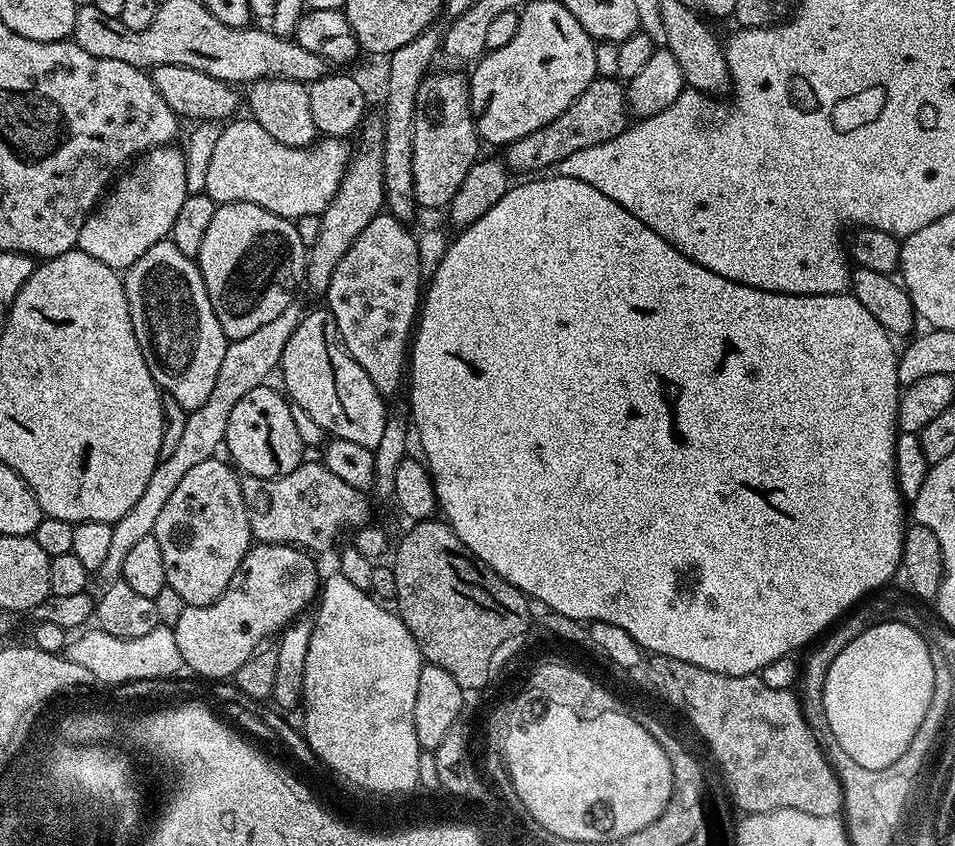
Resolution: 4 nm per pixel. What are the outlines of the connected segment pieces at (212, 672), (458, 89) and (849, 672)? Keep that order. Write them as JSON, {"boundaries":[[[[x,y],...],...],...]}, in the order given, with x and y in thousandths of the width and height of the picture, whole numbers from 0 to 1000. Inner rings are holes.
{"boundaries":[[[[269,642],[261,648],[249,674],[245,674],[245,683],[241,683],[235,701],[222,714],[210,719],[190,717],[182,746],[194,786],[198,791],[201,788],[207,798],[219,799],[222,804],[230,804],[234,799],[246,800],[249,787],[262,778],[266,767],[296,747],[307,733],[317,729],[323,717],[328,717],[337,694],[337,681],[331,677],[331,667],[326,661],[330,662],[319,649],[305,643]]],[[[449,87],[438,102],[436,129],[434,130],[434,229],[436,240],[441,247],[468,247],[469,240],[480,229],[480,220],[492,206],[492,196],[496,196],[504,183],[505,167],[498,158],[498,144],[494,139],[494,121],[490,116],[491,96],[482,90],[455,90]]],[[[927,730],[895,752],[884,765],[882,773],[877,773],[873,783],[869,783],[865,811],[861,819],[865,853],[869,853],[874,883],[890,891],[890,896],[894,896],[898,905],[907,905],[907,910],[924,911],[925,908],[938,905],[946,896],[947,888],[956,883],[961,858],[974,835],[982,796],[976,786],[976,771],[972,767],[972,761],[962,751],[964,748],[960,743]]]]}

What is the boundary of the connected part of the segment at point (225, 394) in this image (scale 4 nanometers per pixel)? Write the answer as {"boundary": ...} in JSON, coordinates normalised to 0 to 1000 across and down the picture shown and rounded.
{"boundary":[[[313,357],[304,358],[299,362],[299,366],[295,366],[295,371],[291,371],[291,376],[286,376],[284,381],[279,381],[279,385],[266,390],[266,395],[258,395],[258,400],[240,405],[237,423],[232,423],[232,433],[228,436],[228,452],[224,452],[224,461],[220,461],[220,470],[216,470],[212,480],[197,487],[195,509],[186,522],[186,532],[169,543],[161,560],[157,560],[157,570],[153,570],[153,579],[149,579],[149,589],[145,589],[145,593],[140,593],[140,598],[136,598],[136,603],[132,603],[132,608],[128,608],[128,612],[124,612],[117,621],[115,650],[111,664],[107,664],[105,670],[104,684],[109,684],[109,688],[126,684],[128,664],[132,664],[133,655],[148,636],[162,630],[165,608],[170,608],[170,602],[178,590],[178,584],[182,584],[186,570],[191,570],[191,564],[202,551],[207,551],[207,546],[221,544],[229,535],[226,533],[231,533],[237,513],[237,499],[241,499],[245,480],[249,480],[249,474],[255,467],[262,466],[262,461],[273,457],[284,440],[288,441],[292,436],[295,414],[299,414],[304,395],[312,390],[319,371],[320,364]]]}

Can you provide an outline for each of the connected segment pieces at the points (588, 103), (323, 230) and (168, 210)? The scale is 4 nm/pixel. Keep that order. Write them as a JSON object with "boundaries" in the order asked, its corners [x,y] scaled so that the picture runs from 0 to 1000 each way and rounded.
{"boundaries":[[[[625,92],[618,97],[618,102],[614,102],[614,106],[609,106],[609,111],[605,111],[605,116],[601,116],[601,121],[597,121],[597,125],[593,125],[588,135],[584,135],[584,139],[580,139],[580,144],[572,144],[572,149],[559,154],[559,158],[551,158],[551,163],[542,163],[531,171],[527,176],[526,188],[537,204],[565,206],[571,201],[581,200],[588,191],[588,187],[603,181],[604,177],[614,177],[618,173],[626,173],[630,168],[647,163],[658,150],[660,150],[660,134],[654,100],[645,92]]],[[[397,136],[384,138],[383,145],[376,152],[377,171],[372,171],[371,183],[365,188],[364,200],[360,202],[358,215],[350,229],[350,234],[341,243],[341,248],[335,252],[335,271],[333,272],[333,286],[329,286],[327,293],[320,298],[320,316],[318,319],[318,336],[327,339],[335,348],[342,346],[346,331],[350,325],[351,316],[358,307],[358,303],[366,296],[372,283],[379,277],[379,272],[392,261],[392,258],[401,252],[404,246],[402,235],[402,196],[400,184],[402,182],[402,143]]],[[[187,174],[159,175],[150,181],[116,219],[115,226],[96,247],[90,262],[86,262],[80,293],[94,300],[94,305],[103,305],[103,310],[111,314],[133,319],[149,305],[149,300],[153,300],[153,296],[157,296],[157,291],[179,275],[182,258],[186,258],[186,247],[199,230],[196,204],[193,181]]]]}

